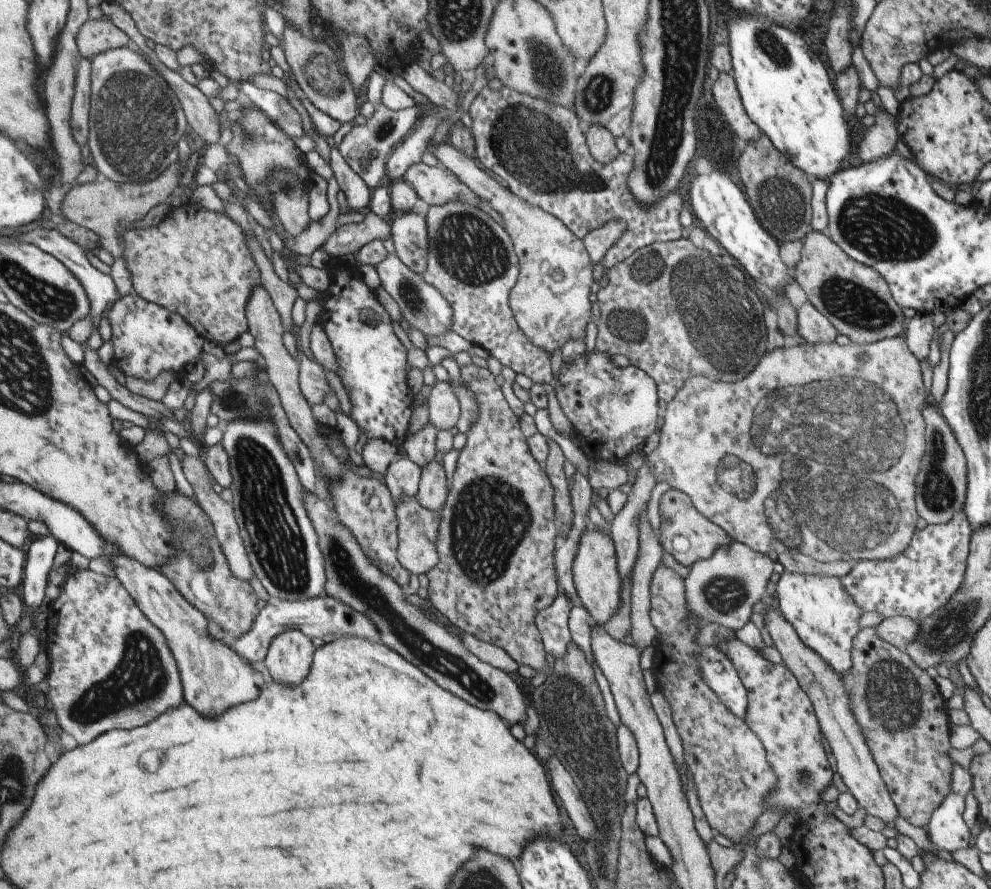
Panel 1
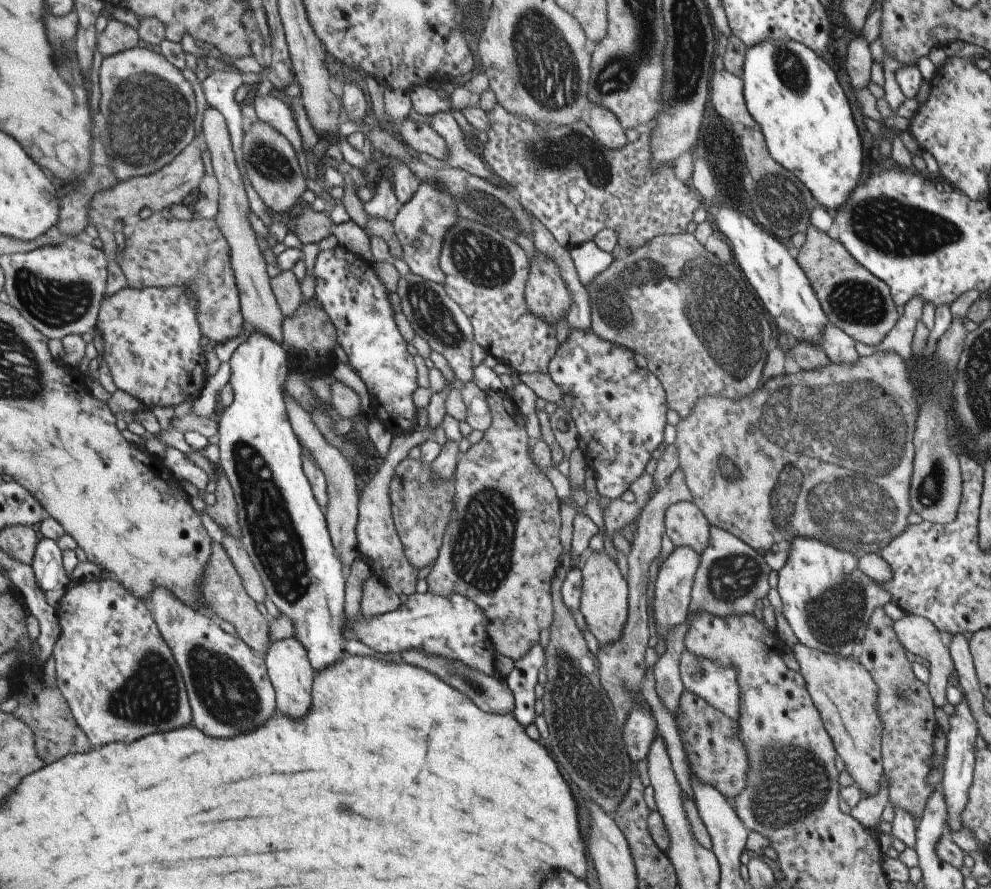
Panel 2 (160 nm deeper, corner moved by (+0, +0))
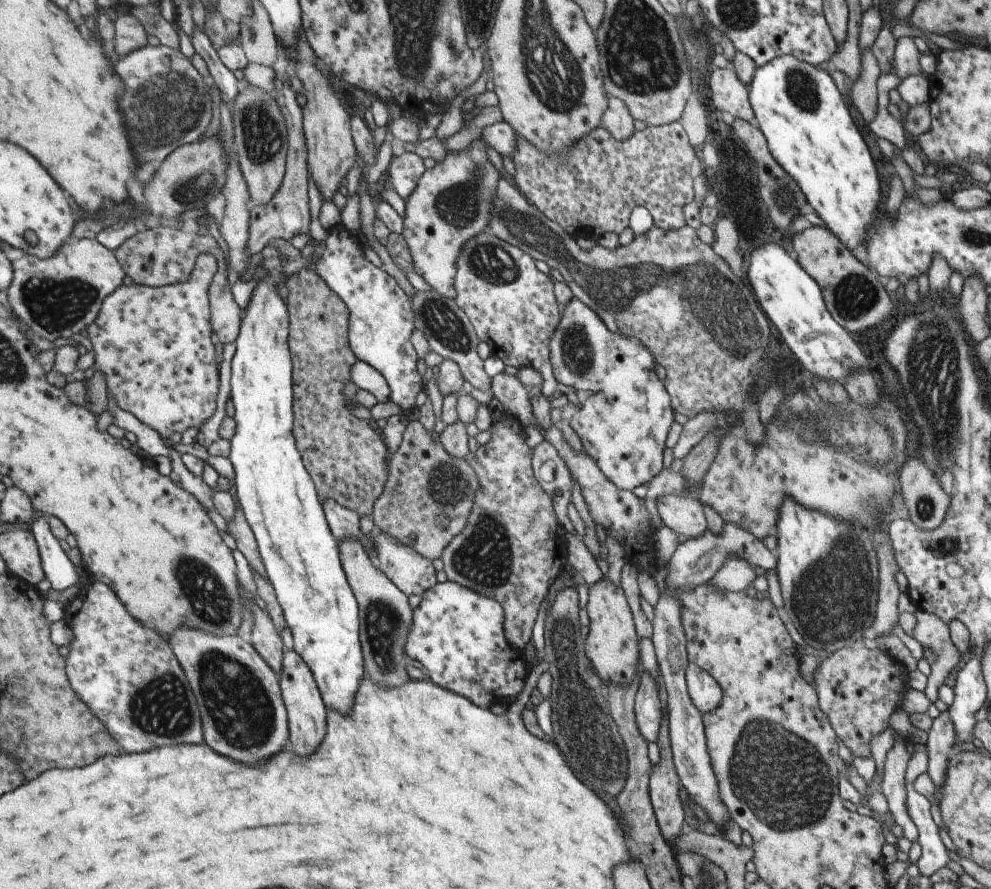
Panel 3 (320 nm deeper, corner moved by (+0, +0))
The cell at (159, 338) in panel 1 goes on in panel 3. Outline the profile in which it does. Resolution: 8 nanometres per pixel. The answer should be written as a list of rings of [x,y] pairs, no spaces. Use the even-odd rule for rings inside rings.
[[[201,253],[196,258],[195,266],[192,266],[191,278],[187,282],[160,287],[121,284],[105,298],[94,321],[83,330],[94,356],[92,368],[104,376],[106,392],[111,394],[121,410],[133,414],[163,440],[193,426],[198,429],[216,409],[218,363],[214,344],[209,339],[212,328],[207,298],[207,289],[215,271],[216,260]]]

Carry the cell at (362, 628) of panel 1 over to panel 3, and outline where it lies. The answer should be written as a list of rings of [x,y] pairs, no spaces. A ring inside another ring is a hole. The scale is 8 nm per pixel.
[[[453,581],[437,582],[421,594],[419,608],[412,610],[406,658],[422,664],[422,671],[435,686],[465,697],[475,706],[509,706],[525,688],[529,670],[523,652],[506,641],[503,621],[502,606],[494,598]]]

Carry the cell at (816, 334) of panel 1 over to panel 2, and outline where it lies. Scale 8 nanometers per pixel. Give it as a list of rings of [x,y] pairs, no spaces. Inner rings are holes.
[[[828,324],[824,328],[819,346],[821,346],[831,363],[852,365],[859,357],[853,343],[854,340],[850,336],[847,336],[839,328]]]

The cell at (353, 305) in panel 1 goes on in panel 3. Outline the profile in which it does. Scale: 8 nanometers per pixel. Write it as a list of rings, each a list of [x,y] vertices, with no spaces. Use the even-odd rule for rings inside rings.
[[[341,224],[333,225],[331,228],[329,228],[323,241],[323,253],[320,255],[319,262],[317,262],[316,266],[313,266],[313,270],[324,280],[324,283],[343,301],[343,304],[347,307],[348,343],[351,352],[353,352],[357,361],[363,361],[364,363],[367,363],[369,366],[372,366],[377,372],[379,372],[379,374],[381,374],[381,376],[385,379],[387,386],[390,388],[389,400],[397,404],[397,406],[400,406],[402,408],[401,414],[403,414],[404,410],[410,409],[415,405],[415,397],[422,393],[424,386],[421,376],[419,373],[417,373],[417,367],[415,367],[415,362],[417,362],[416,352],[413,350],[413,347],[410,343],[411,333],[415,330],[415,325],[413,324],[412,320],[412,308],[410,300],[407,298],[407,296],[405,296],[403,290],[399,288],[391,276],[387,275],[387,273],[376,267],[374,264],[371,264],[370,260],[367,260],[367,257],[362,251],[358,236],[350,234],[348,230],[345,230],[345,227],[343,227]]]

